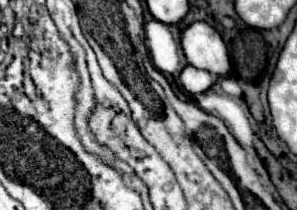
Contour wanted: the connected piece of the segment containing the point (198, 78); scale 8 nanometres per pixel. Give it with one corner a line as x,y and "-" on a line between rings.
186,65
184,71
182,71
182,75
180,75
180,83
182,83
182,87
188,93
198,95
198,93
204,93
206,89
212,87
214,77
208,71
202,71
202,69
196,69
192,65

